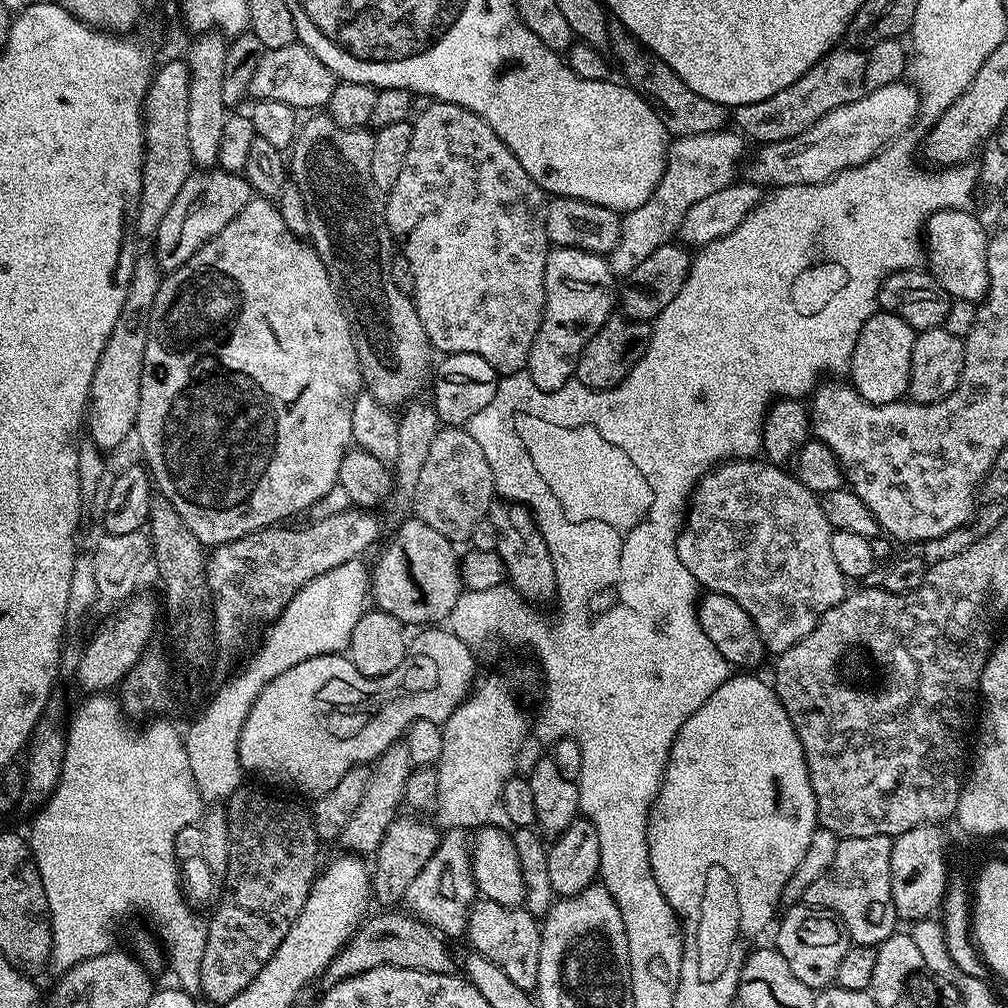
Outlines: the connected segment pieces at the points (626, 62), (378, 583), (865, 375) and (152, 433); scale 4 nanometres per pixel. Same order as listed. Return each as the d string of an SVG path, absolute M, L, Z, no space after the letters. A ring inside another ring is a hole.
M612 22L608 25L608 43L610 53L620 63L620 70L624 74L623 79L628 87L633 88L636 93L648 101L648 105L662 118L666 126L669 137L679 138L683 136L693 136L694 134L710 134L711 132L721 131L725 127L724 112L725 105L715 104L702 94L694 94L666 62L662 62L653 56L636 37L631 36L618 22Z
M409 518L399 525L400 533L384 548L384 553L376 560L372 572L370 568L370 600L377 609L394 618L398 618L405 626L436 626L447 621L454 610L458 598L462 595L462 577L460 575L461 557L456 556L457 545L447 540L434 526L426 526L426 522Z
M877 310L864 323L850 365L850 383L863 400L871 404L894 404L905 399L916 333L917 329L910 327L901 316L883 310Z
M254 198L244 207L242 214L238 214L238 218L234 218L234 222L227 224L218 235L210 238L210 242L203 244L184 265L180 268L175 268L173 272L167 273L161 279L158 298L154 298L154 306L148 315L148 341L146 342L146 354L142 362L140 401L138 402L134 436L135 439L140 439L140 448L144 451L145 461L143 460L143 463L146 465L155 485L158 487L159 493L172 502L174 508L178 510L178 514L182 514L182 522L186 522L186 526L190 526L190 530L194 530L194 538L198 538L201 545L215 546L225 544L226 542L234 542L238 538L248 536L252 532L257 532L260 528L271 528L279 525L281 522L287 521L284 520L287 516L296 516L299 512L304 512L307 508L314 507L315 504L319 505L323 501L324 496L330 494L330 490L340 479L342 458L354 444L352 438L354 402L361 391L360 363L358 362L358 354L356 353L356 343L352 337L352 327L346 318L344 307L340 304L340 297L336 288L332 285L331 278L328 277L328 271L322 262L322 258L316 253L316 249L312 247L311 243L308 243L305 239L296 236L290 231L282 218L279 207L271 199Z

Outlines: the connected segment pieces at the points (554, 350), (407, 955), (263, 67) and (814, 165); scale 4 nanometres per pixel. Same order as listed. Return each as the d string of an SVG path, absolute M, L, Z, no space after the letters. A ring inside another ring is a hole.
M553 247L549 251L546 258L546 270L544 271L544 317L538 326L538 334L534 338L534 346L530 346L530 358L528 359L527 373L532 380L543 392L553 392L561 388L563 384L569 383L576 375L576 363L582 354L582 350L586 346L586 342L590 342L592 335L600 329L605 322L608 321L609 316L614 312L614 301L618 296L618 280L614 275L611 266L608 265L607 259L604 256L596 256L592 252L586 250L578 250L577 248L557 248Z
M380 910L377 916L369 915L361 923L351 940L341 948L324 970L322 981L324 980L325 989L366 970L374 970L380 964L389 964L395 968L413 968L434 974L452 974L457 971L458 960L452 957L452 952L448 949L449 941L441 933L428 927L422 920L417 920L403 911L396 911L400 910Z
M297 42L290 46L267 49L261 55L247 91L251 95L253 92L256 100L286 102L297 110L320 110L330 102L330 94L334 94L337 83L337 76L306 45Z
M897 82L890 86L882 86L882 90L874 90L874 94L866 94L858 102L850 102L846 106L838 106L830 110L810 130L802 130L789 140L774 142L773 144L759 145L752 157L747 157L742 168L742 176L749 184L759 184L767 186L772 184L776 188L794 188L806 184L821 184L827 180L833 180L839 172L844 172L848 168L856 168L859 164L865 164L869 158L878 155L889 144L897 138L905 135L904 131L918 120L920 111L920 97L911 83Z

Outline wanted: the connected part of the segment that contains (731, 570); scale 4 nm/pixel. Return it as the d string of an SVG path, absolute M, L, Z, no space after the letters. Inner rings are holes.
M760 458L730 460L707 472L696 484L686 509L684 527L676 538L682 566L694 574L697 585L708 592L734 598L754 622L769 653L790 650L846 595L846 578L834 562L830 546L832 523L826 518L821 497L810 491L791 471Z

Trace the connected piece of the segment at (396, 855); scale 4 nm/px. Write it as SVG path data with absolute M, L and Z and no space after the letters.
M397 815L396 819L390 822L380 843L380 849L374 854L376 868L374 864L370 879L372 895L375 903L380 903L380 906L396 906L403 901L406 890L410 890L410 882L414 882L414 878L422 874L422 870L430 862L434 850L440 845L442 839L441 833L431 823L423 824L412 816L404 815Z

